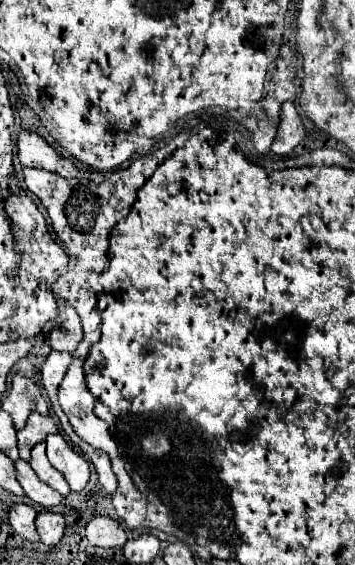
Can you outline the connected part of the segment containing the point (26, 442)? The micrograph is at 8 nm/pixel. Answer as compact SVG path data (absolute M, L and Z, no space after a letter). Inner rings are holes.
M31 413L29 419L27 419L27 425L21 431L17 431L19 457L25 459L25 461L29 461L29 451L33 449L33 445L45 441L45 437L49 433L57 433L57 427L55 427L53 417Z

